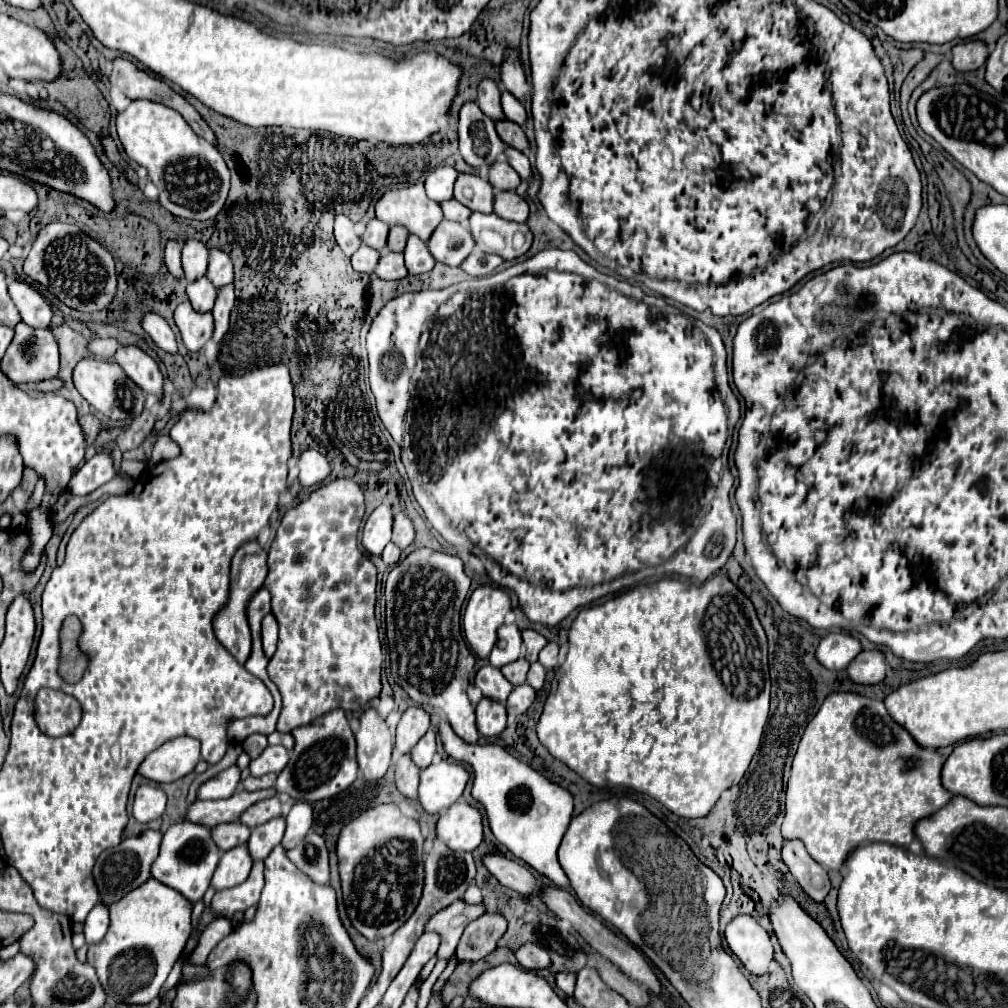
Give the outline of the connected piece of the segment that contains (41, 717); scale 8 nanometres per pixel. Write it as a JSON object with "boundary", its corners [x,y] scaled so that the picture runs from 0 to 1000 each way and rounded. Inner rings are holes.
{"boundary":[[[42,684],[36,689],[36,717],[52,731],[69,727],[79,717],[79,697],[62,686]]]}

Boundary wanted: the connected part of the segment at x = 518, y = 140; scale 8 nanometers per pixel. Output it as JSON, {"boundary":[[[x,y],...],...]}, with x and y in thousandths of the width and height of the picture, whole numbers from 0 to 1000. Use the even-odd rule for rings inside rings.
{"boundary":[[[496,118],[496,122],[492,122],[492,130],[494,130],[496,138],[502,144],[506,144],[506,146],[510,146],[514,150],[524,148],[524,138],[522,138],[518,126],[512,124],[512,122],[508,122],[506,118]]]}

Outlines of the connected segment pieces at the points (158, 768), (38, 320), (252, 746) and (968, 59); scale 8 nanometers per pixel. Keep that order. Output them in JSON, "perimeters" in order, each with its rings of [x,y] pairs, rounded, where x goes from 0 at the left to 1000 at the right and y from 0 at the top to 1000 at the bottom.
{"perimeters":[[[[181,729],[153,743],[139,757],[137,767],[155,777],[171,777],[190,767],[196,755],[198,755],[198,735]]],[[[12,279],[8,283],[8,291],[26,322],[38,324],[38,326],[50,324],[50,318],[52,318],[50,303],[36,287],[32,287],[24,279]]],[[[248,729],[242,733],[240,743],[242,743],[242,747],[246,747],[248,753],[254,753],[264,743],[264,739],[266,739],[266,735],[262,729]]],[[[972,41],[950,43],[944,47],[944,64],[948,70],[966,70],[978,61],[978,57],[980,51]]]]}

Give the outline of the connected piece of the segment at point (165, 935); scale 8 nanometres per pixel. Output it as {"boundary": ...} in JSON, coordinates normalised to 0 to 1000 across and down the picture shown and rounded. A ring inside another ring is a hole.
{"boundary":[[[151,870],[147,876],[109,898],[109,920],[105,930],[87,939],[87,955],[95,961],[105,987],[117,995],[133,997],[149,995],[157,989],[173,953],[188,930],[188,906],[190,896],[187,892]]]}

